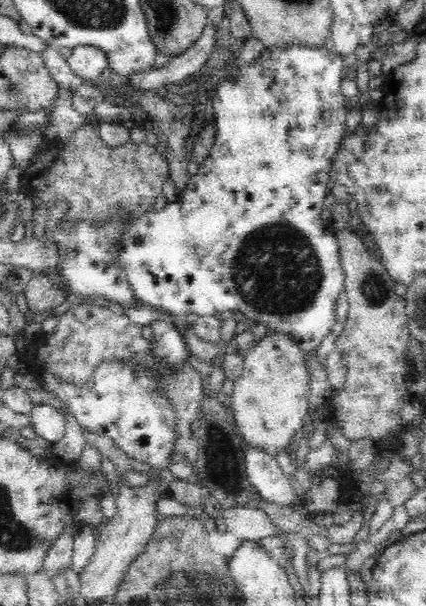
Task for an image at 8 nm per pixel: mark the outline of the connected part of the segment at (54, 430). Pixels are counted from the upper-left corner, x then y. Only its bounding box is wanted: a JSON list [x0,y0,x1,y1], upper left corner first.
[31,404,66,443]

